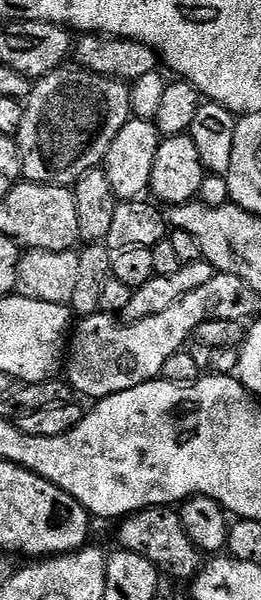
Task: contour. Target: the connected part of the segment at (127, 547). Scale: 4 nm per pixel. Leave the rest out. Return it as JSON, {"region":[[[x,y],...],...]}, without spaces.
{"region":[[[174,506],[146,507],[144,511],[135,511],[118,524],[118,546],[125,551],[132,551],[155,563],[160,572],[172,575],[175,579],[194,580],[199,574],[205,559],[183,524],[183,516]]]}

